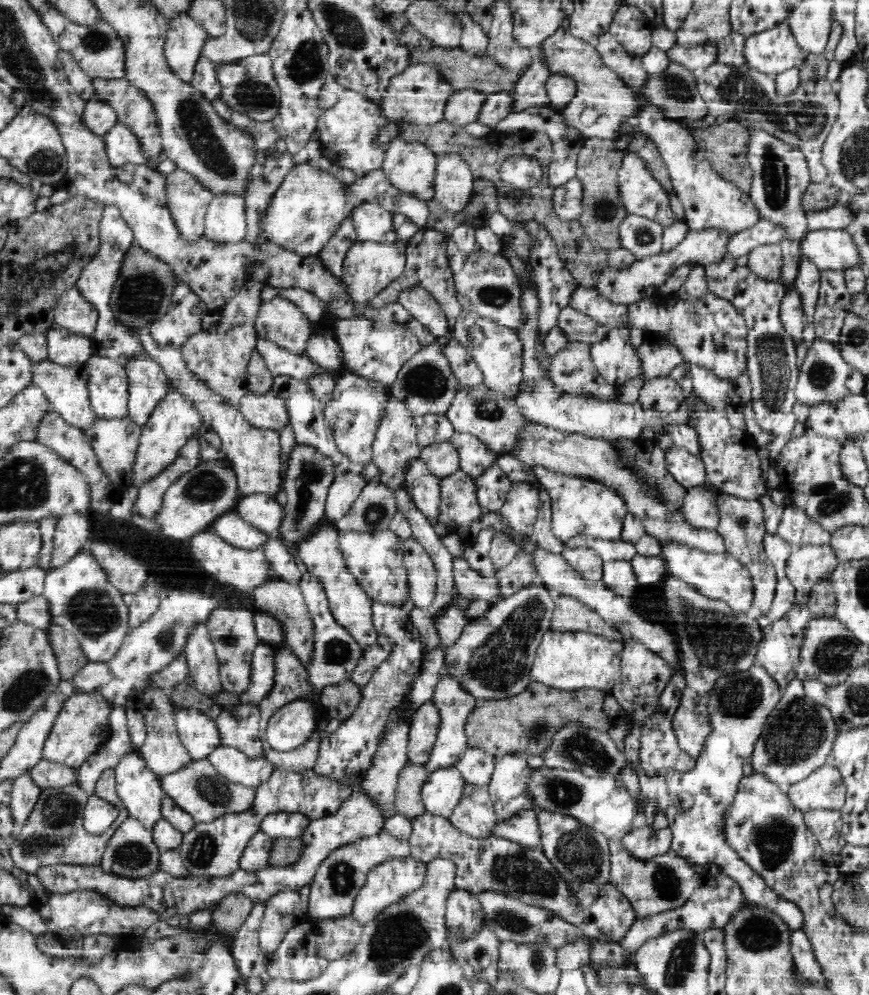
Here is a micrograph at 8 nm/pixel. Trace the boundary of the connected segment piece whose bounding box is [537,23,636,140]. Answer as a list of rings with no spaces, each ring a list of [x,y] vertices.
[[[564,23],[539,44],[537,52],[541,64],[550,75],[565,76],[575,85],[574,98],[559,109],[560,124],[580,132],[586,139],[598,137],[615,140],[619,120],[626,115],[634,117],[636,105],[619,76],[603,63],[596,46],[576,38]]]

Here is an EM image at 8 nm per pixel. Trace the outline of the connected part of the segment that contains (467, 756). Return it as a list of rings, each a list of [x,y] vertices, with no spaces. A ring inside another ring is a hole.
[[[469,746],[454,766],[466,783],[484,787],[493,774],[493,757],[485,750]]]

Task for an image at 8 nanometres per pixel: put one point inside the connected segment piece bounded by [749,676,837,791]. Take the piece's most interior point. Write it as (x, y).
(797, 738)

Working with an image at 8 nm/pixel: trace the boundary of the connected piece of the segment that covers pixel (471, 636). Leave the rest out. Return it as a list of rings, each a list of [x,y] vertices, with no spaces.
[[[536,581],[514,596],[492,603],[484,618],[466,626],[460,642],[448,652],[444,670],[458,673],[462,685],[480,700],[503,699],[522,692],[532,681],[530,672],[537,648],[549,632],[554,612],[554,599],[550,593]]]

